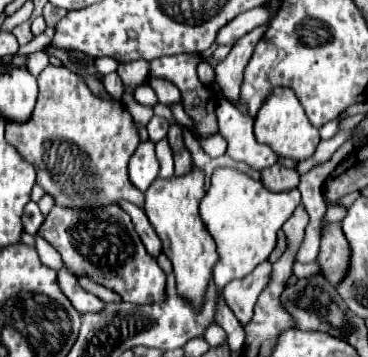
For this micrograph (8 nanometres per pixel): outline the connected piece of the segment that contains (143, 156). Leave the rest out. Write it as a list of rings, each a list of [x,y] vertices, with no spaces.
[[[151,139],[141,141],[133,157],[129,159],[129,179],[131,183],[145,191],[159,175],[159,161],[155,157],[155,143]]]

